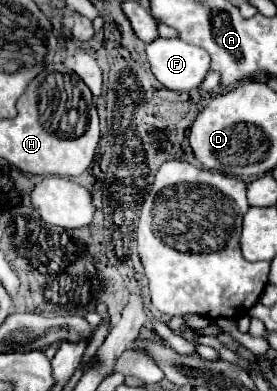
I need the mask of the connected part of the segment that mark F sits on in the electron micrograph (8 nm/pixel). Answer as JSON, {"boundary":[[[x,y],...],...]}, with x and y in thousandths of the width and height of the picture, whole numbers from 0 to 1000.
{"boundary":[[[567,97],[531,113],[531,148],[560,199],[610,230],[718,225],[755,184],[755,138],[646,97]]]}

